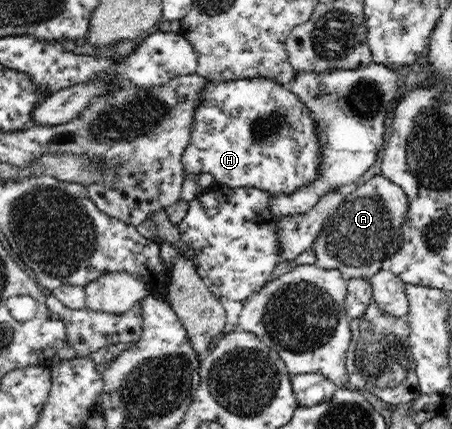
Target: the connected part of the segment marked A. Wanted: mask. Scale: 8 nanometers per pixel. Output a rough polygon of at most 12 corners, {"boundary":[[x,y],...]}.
{"boundary":[[384,174],[343,186],[316,265],[371,279],[402,244],[406,192]]}

